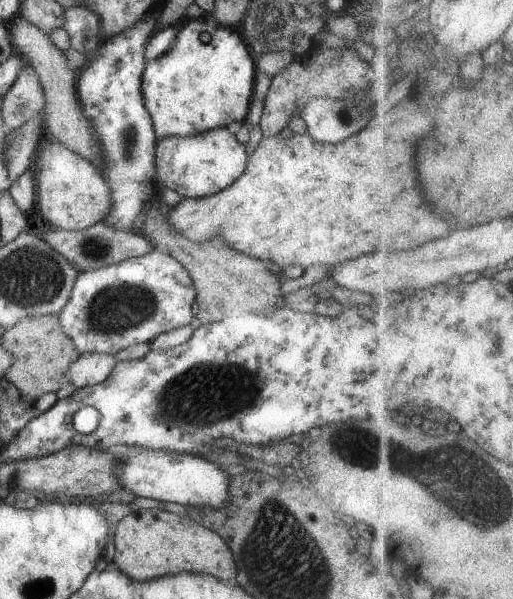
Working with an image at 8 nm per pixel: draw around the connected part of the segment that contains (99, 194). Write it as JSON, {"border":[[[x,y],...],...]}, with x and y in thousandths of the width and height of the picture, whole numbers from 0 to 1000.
{"border":[[[103,232],[101,240],[88,240],[88,234],[80,234],[80,244],[68,260],[66,287],[68,307],[74,316],[72,341],[76,341],[76,354],[80,361],[103,374],[103,381],[127,382],[133,386],[152,386],[175,379],[185,372],[199,371],[220,344],[216,316],[207,301],[199,295],[199,289],[191,280],[168,264],[142,254],[133,244]]]}

